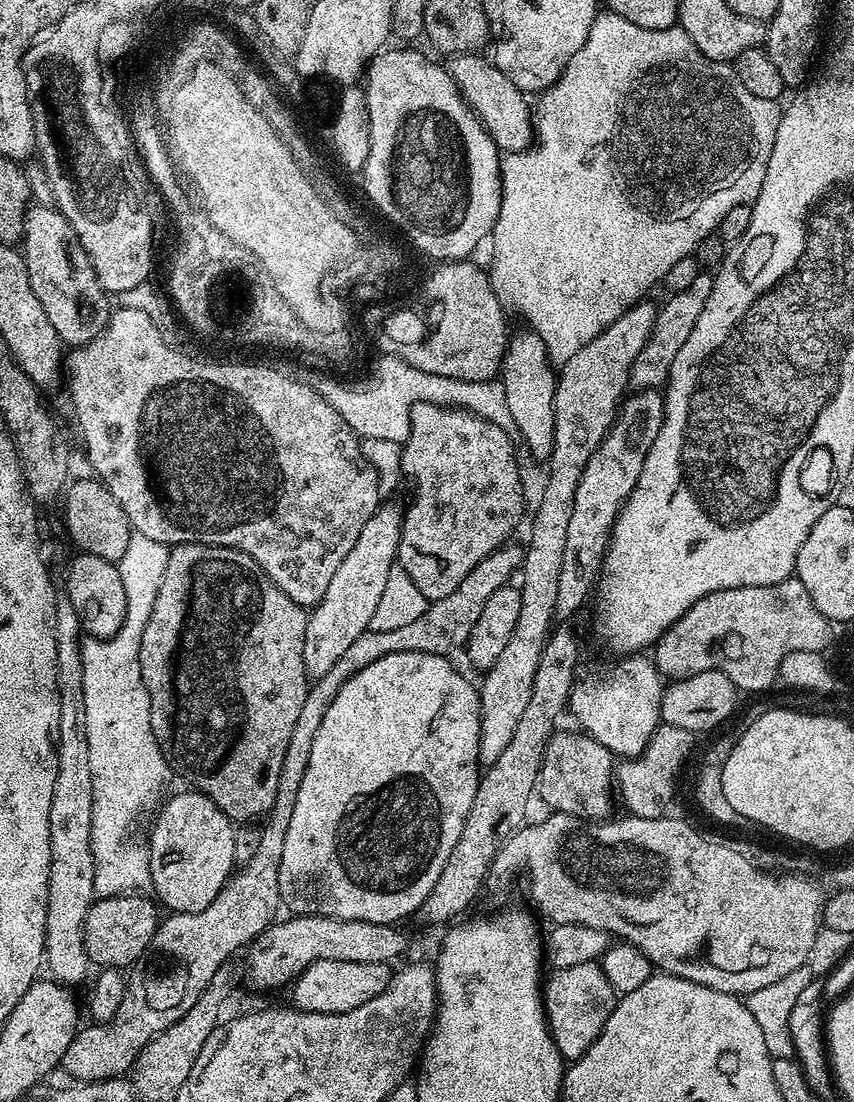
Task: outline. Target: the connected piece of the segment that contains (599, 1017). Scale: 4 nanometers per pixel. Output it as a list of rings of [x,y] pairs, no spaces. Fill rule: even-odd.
[[[582,962],[582,966],[555,969],[542,988],[544,1014],[548,1017],[548,1031],[556,1049],[565,1061],[580,1060],[602,1034],[610,1014],[616,1009],[618,993],[606,978],[603,967],[596,962]]]

